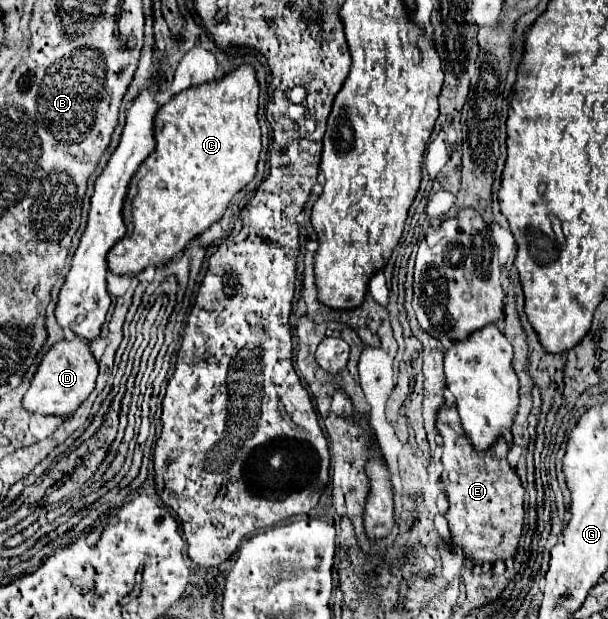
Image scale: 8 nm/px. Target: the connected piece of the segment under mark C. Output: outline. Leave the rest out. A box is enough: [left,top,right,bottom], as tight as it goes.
[107,66,261,276]

